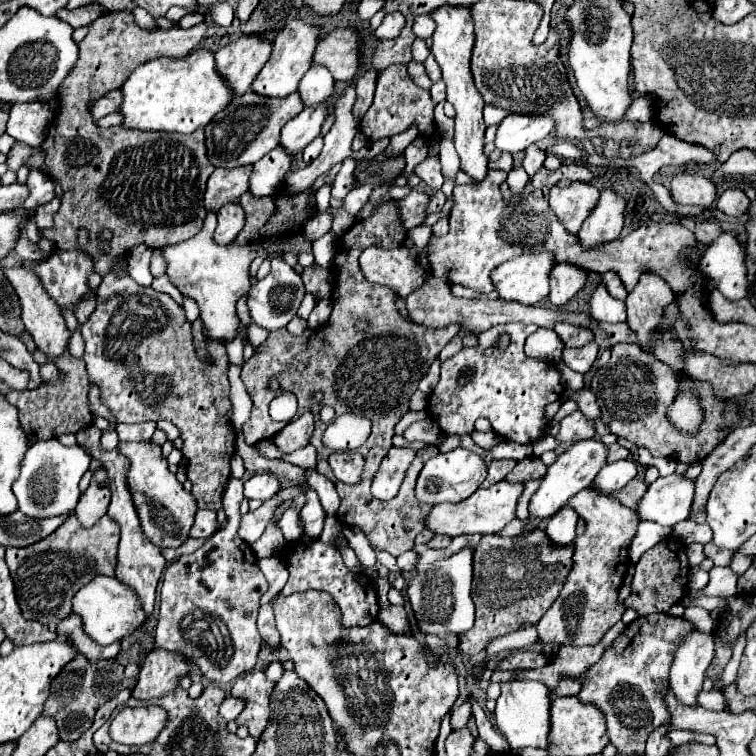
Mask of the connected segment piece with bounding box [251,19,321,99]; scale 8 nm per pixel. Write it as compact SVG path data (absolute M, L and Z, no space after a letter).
M301 19L287 21L285 29L279 31L279 35L273 43L273 51L271 51L269 61L259 71L259 75L255 77L251 91L257 95L263 95L263 97L279 97L279 99L295 93L303 73L307 73L307 69L311 67L311 53L315 51L319 37L321 37L319 27L309 25L309 21L301 21Z

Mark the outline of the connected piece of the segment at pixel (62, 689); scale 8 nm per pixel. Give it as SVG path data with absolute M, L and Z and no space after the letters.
M83 655L73 657L61 669L59 677L55 677L51 681L51 693L49 693L49 699L45 701L45 707L43 707L43 713L41 713L41 715L53 717L57 721L61 741L75 741L75 739L79 739L93 725L95 711L101 705L111 701L119 691L129 689L131 683L135 685L135 681L129 681L123 675L123 671L125 671L125 667L117 659L99 661L99 663L91 665L89 661L85 661Z

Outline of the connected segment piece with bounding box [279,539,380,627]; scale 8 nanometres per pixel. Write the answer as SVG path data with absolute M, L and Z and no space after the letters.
M299 539L299 541L289 543L285 567L289 571L289 581L279 595L291 595L291 593L309 591L309 589L325 591L333 595L333 601L341 609L343 627L359 627L359 625L367 625L377 619L380 606L375 579L365 573L355 573L347 569L341 559L341 553L331 543L323 543L321 539L311 539L309 543Z

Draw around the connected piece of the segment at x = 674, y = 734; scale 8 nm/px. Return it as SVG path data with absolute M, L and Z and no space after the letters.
M672 729L668 733L672 746L679 746L683 743L698 742L706 745L715 745L715 736L711 734L697 733L692 731L682 731Z

